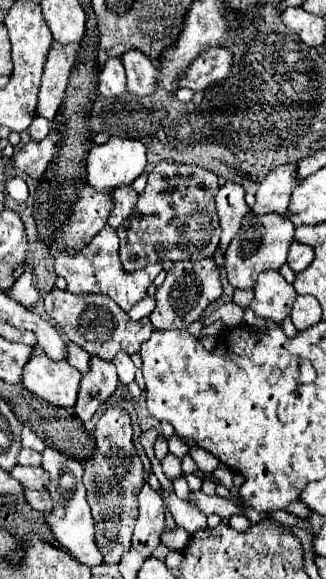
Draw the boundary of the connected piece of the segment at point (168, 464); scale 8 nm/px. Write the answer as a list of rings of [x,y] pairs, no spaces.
[[[171,453],[163,459],[161,465],[163,465],[163,473],[165,473],[167,479],[177,479],[177,477],[183,475],[183,471],[181,471],[181,461],[179,461],[175,455],[171,455]]]

